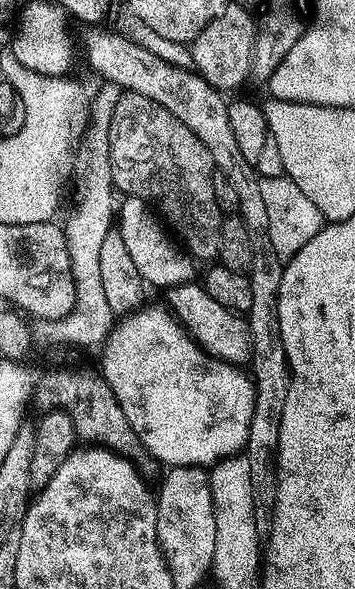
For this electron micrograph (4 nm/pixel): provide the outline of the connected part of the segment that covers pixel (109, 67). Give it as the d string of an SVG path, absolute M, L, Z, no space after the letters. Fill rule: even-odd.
M88 28L84 34L84 54L88 62L101 74L104 82L113 82L120 86L121 91L141 94L150 100L154 100L166 112L174 112L202 144L206 144L206 152L214 160L217 171L230 180L231 186L238 195L240 205L238 216L246 224L250 232L250 244L254 248L254 260L248 270L250 280L250 308L246 315L248 327L250 328L250 340L252 341L252 361L250 363L250 376L256 384L256 395L254 396L254 416L250 416L250 436L246 447L246 457L250 460L250 493L254 495L254 520L261 532L267 531L272 524L272 513L274 504L278 500L278 488L280 487L280 475L276 473L276 453L278 452L278 432L282 428L282 408L286 408L286 392L288 391L288 357L282 344L280 325L278 324L278 288L282 284L282 272L284 271L285 259L281 258L278 252L274 252L274 244L270 244L268 235L268 221L266 220L266 204L262 201L262 188L260 187L260 175L257 174L255 165L242 156L238 144L234 140L234 132L230 129L230 116L228 115L228 102L221 91L211 86L205 78L201 78L195 69L175 66L161 58L155 58L145 46L139 41L123 38L112 30L100 30L104 28Z

